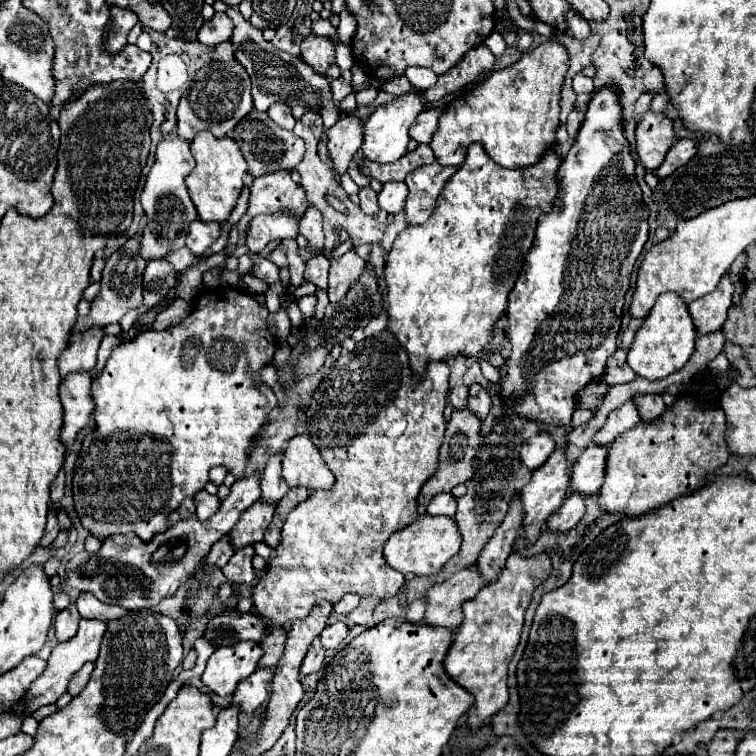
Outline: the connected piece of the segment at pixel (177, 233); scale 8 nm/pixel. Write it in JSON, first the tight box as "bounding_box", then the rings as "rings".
{"bounding_box":[138,135,198,261],"rings":[[[168,135],[158,143],[156,161],[154,161],[150,173],[146,175],[146,185],[144,185],[144,191],[140,195],[140,201],[142,201],[142,207],[146,213],[144,231],[148,233],[152,229],[158,229],[158,231],[166,229],[166,243],[140,243],[138,257],[142,257],[144,261],[166,259],[166,255],[170,251],[184,247],[188,227],[198,217],[194,203],[188,195],[188,187],[186,187],[186,177],[190,175],[192,169],[194,169],[194,157],[190,153],[188,141],[180,141],[180,137],[176,137],[176,135]]]}

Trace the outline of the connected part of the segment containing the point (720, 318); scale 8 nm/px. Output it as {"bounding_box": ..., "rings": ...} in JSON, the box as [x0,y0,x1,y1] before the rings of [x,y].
{"bounding_box":[688,275,736,333],"rings":[[[724,275],[720,279],[720,285],[712,293],[688,303],[688,311],[696,323],[698,333],[710,333],[720,329],[726,319],[726,311],[732,305],[734,289],[736,281],[730,275]]]}

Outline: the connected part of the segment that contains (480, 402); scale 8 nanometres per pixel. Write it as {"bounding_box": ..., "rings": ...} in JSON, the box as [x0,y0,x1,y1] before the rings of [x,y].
{"bounding_box":[468,383,492,419],"rings":[[[472,383],[470,385],[470,397],[468,397],[470,411],[474,411],[480,419],[484,419],[490,411],[490,405],[492,405],[492,399],[490,399],[488,389],[484,389],[480,383]]]}

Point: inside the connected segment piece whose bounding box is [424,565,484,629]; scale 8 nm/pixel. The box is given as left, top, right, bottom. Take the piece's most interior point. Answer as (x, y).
(445, 599)

